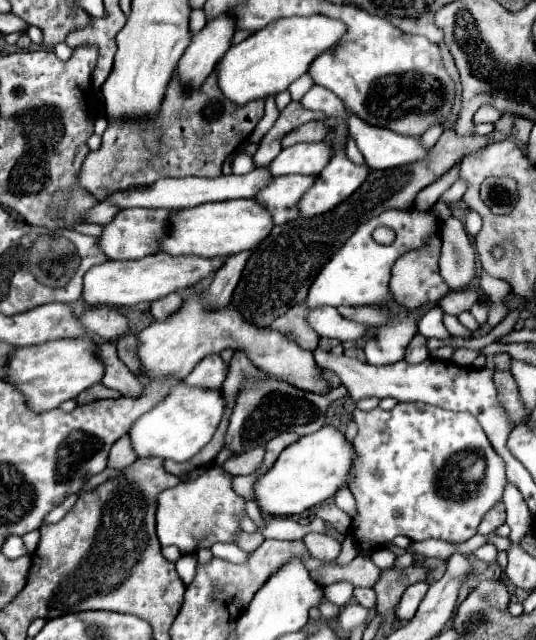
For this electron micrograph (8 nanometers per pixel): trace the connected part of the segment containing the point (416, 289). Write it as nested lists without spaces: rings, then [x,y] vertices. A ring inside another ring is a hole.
[[[440,236],[432,238],[426,250],[420,252],[408,252],[404,256],[400,256],[392,268],[392,280],[390,280],[390,292],[394,296],[394,300],[402,306],[406,306],[408,310],[418,308],[418,306],[430,306],[436,304],[446,292],[448,286],[442,280],[442,276],[438,274],[438,258],[440,258]]]

